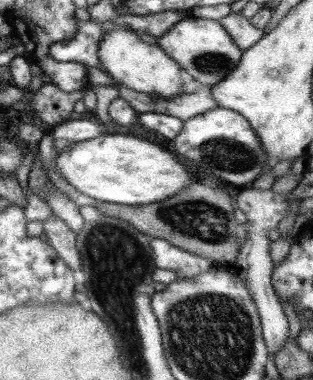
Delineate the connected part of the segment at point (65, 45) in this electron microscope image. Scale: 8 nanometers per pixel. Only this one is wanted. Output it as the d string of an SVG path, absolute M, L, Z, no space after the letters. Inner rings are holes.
M77 21L75 34L67 40L53 43L48 53L57 62L76 62L82 67L97 66L101 35L101 26L95 21Z

